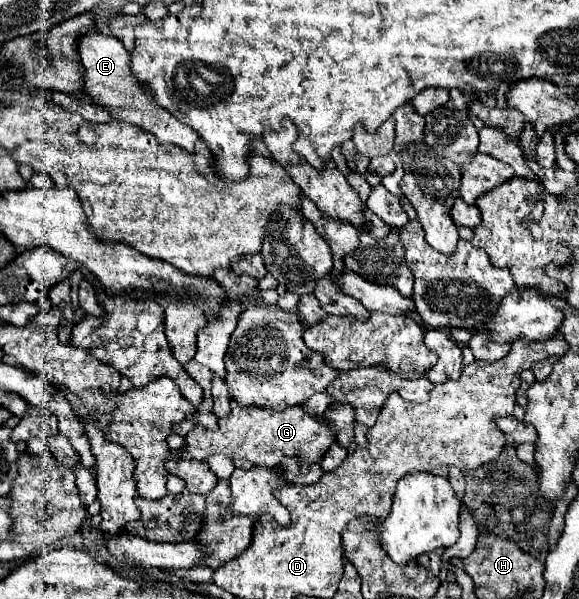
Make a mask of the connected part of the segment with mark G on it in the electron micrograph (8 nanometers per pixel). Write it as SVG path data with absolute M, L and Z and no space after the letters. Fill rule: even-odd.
M231 402L231 414L219 418L217 430L207 430L205 426L195 426L185 436L185 450L193 460L207 460L213 454L223 454L227 458L243 458L253 466L277 468L285 456L297 458L299 464L315 464L321 460L321 454L333 444L333 432L321 418L309 416L301 406L293 406L283 412L263 410L263 408L247 408Z

